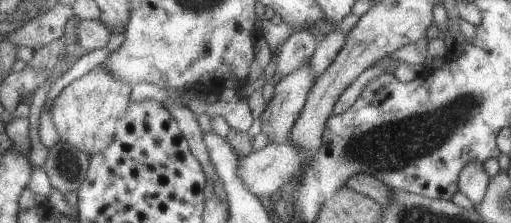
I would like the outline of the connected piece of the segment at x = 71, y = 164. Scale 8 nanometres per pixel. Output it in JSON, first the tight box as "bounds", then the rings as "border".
{"bounds":[43,141,92,194],"border":[[[61,141],[57,146],[49,148],[49,158],[43,170],[49,174],[53,187],[67,194],[81,190],[91,167],[92,156],[89,153]]]}

